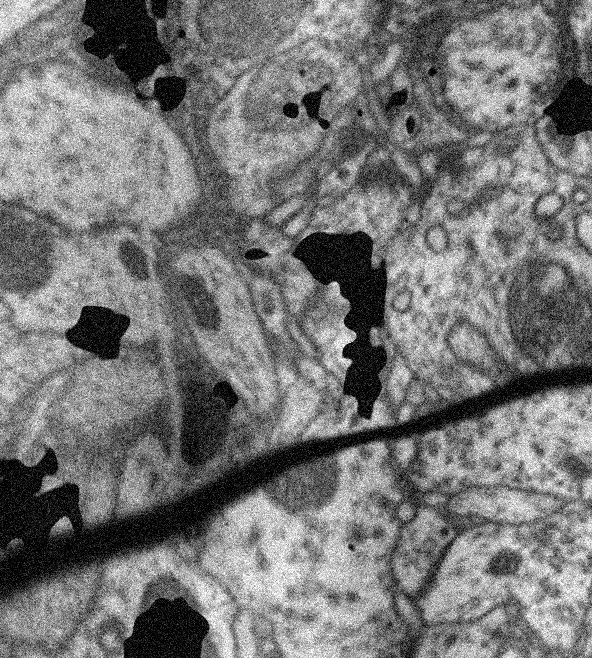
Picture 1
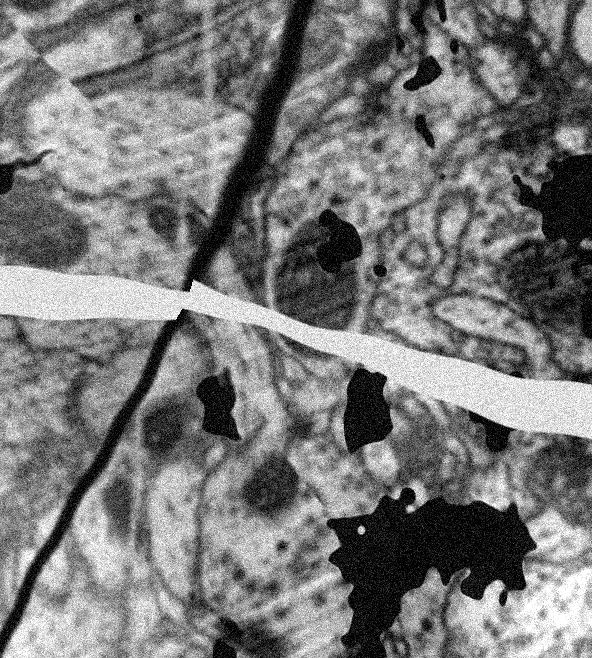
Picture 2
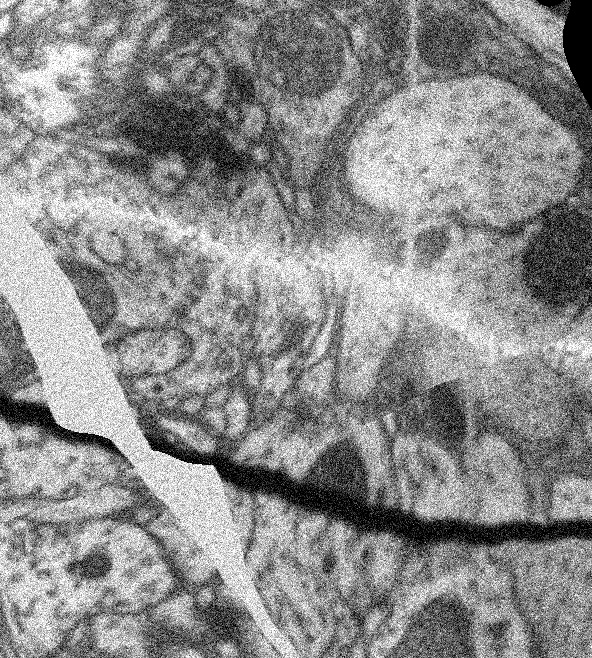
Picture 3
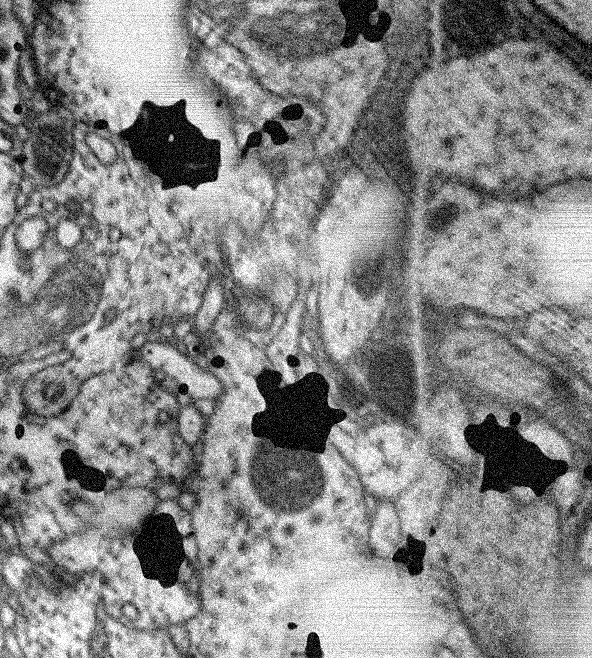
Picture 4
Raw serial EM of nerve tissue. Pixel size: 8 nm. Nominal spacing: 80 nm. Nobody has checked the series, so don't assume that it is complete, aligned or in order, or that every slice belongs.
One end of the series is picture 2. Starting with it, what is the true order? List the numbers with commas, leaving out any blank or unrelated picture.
2, 3, 1, 4

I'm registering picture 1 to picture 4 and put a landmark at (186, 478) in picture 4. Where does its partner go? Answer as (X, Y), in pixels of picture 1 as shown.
(405, 493)

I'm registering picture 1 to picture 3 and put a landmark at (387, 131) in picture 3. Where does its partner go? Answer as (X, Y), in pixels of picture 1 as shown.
(173, 164)

